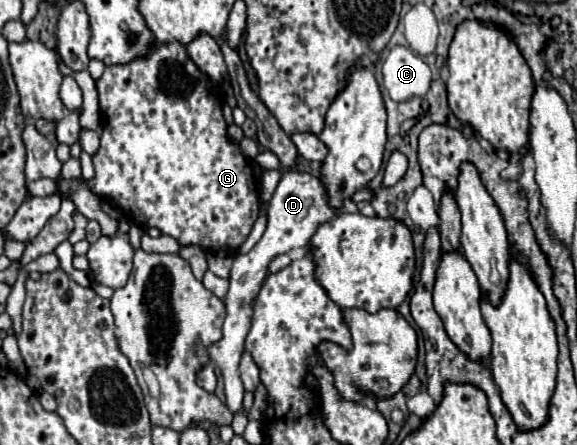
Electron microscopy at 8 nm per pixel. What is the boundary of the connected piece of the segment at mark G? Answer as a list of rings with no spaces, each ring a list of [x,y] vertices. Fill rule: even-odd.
[[[175,40],[173,42],[153,42],[149,48],[149,54],[139,56],[139,58],[131,60],[129,64],[107,66],[103,76],[97,80],[97,90],[99,90],[99,108],[101,108],[99,112],[101,112],[101,120],[103,120],[103,126],[101,126],[103,132],[101,132],[101,146],[99,146],[97,154],[93,156],[95,178],[89,182],[89,188],[93,190],[93,194],[97,194],[99,198],[113,200],[141,228],[155,226],[161,230],[161,234],[175,238],[183,246],[195,244],[195,246],[201,246],[203,250],[223,250],[223,248],[231,248],[225,244],[243,244],[259,216],[259,180],[253,172],[253,166],[249,166],[247,158],[243,156],[239,144],[235,144],[227,138],[227,124],[225,124],[225,118],[221,112],[221,102],[213,92],[211,80],[205,72],[201,72],[195,66],[195,62],[189,58],[185,46]]]

